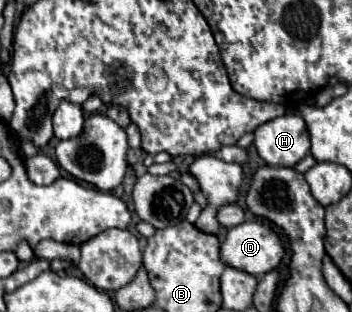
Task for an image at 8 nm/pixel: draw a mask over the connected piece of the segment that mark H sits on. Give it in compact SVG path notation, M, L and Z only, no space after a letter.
M282 115L266 121L254 131L254 145L268 165L294 167L304 155L308 155L310 137L302 117Z

